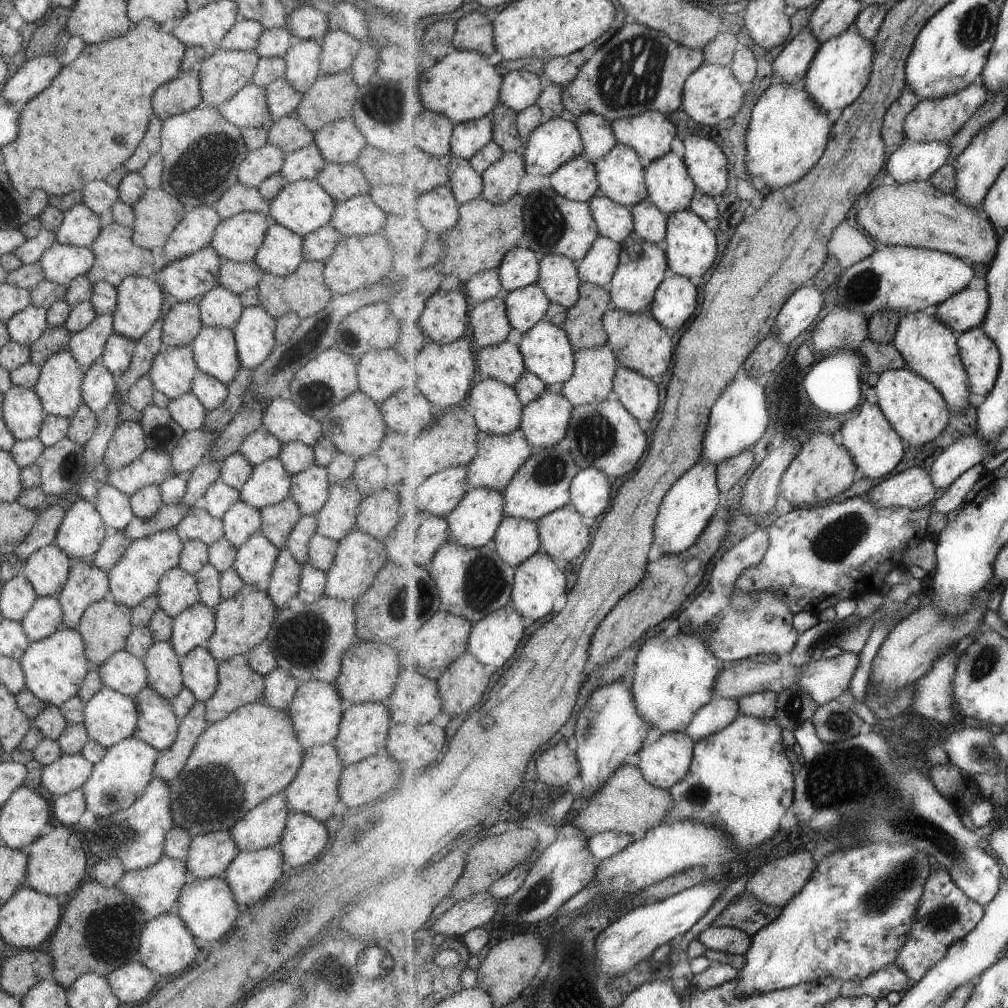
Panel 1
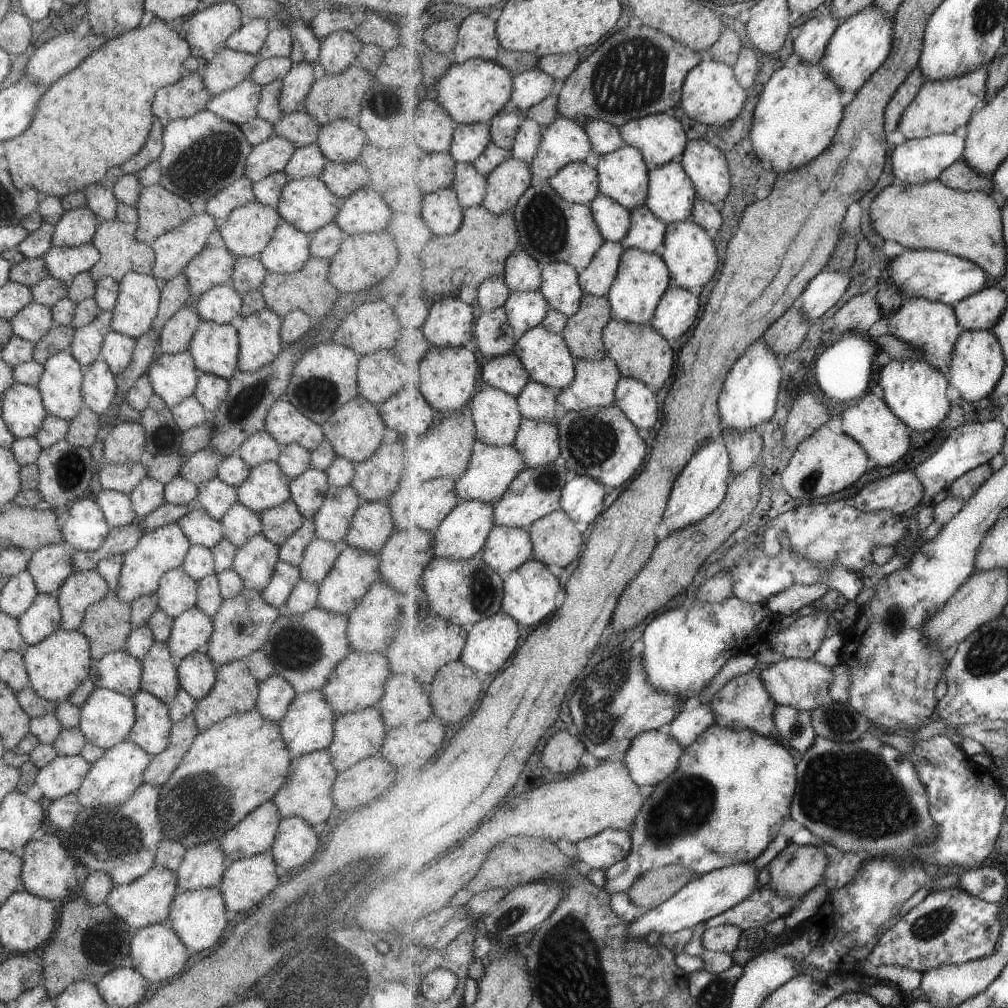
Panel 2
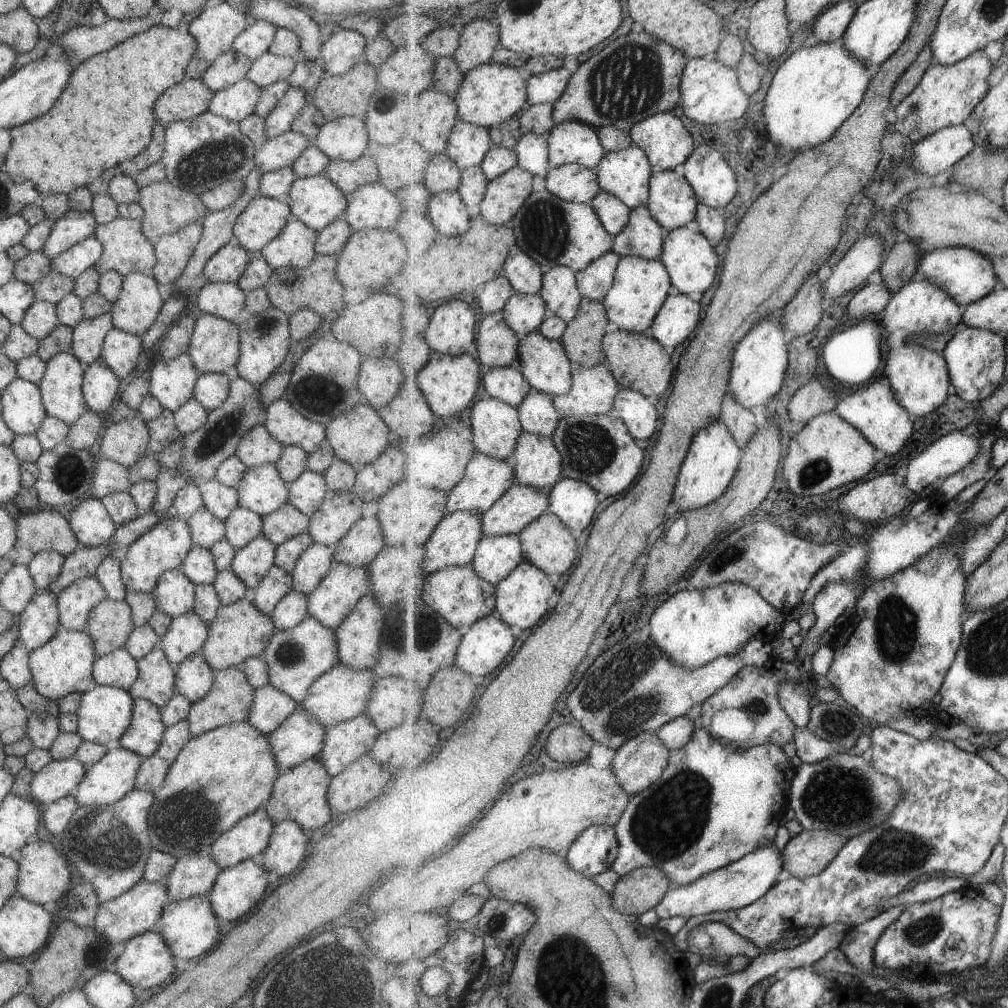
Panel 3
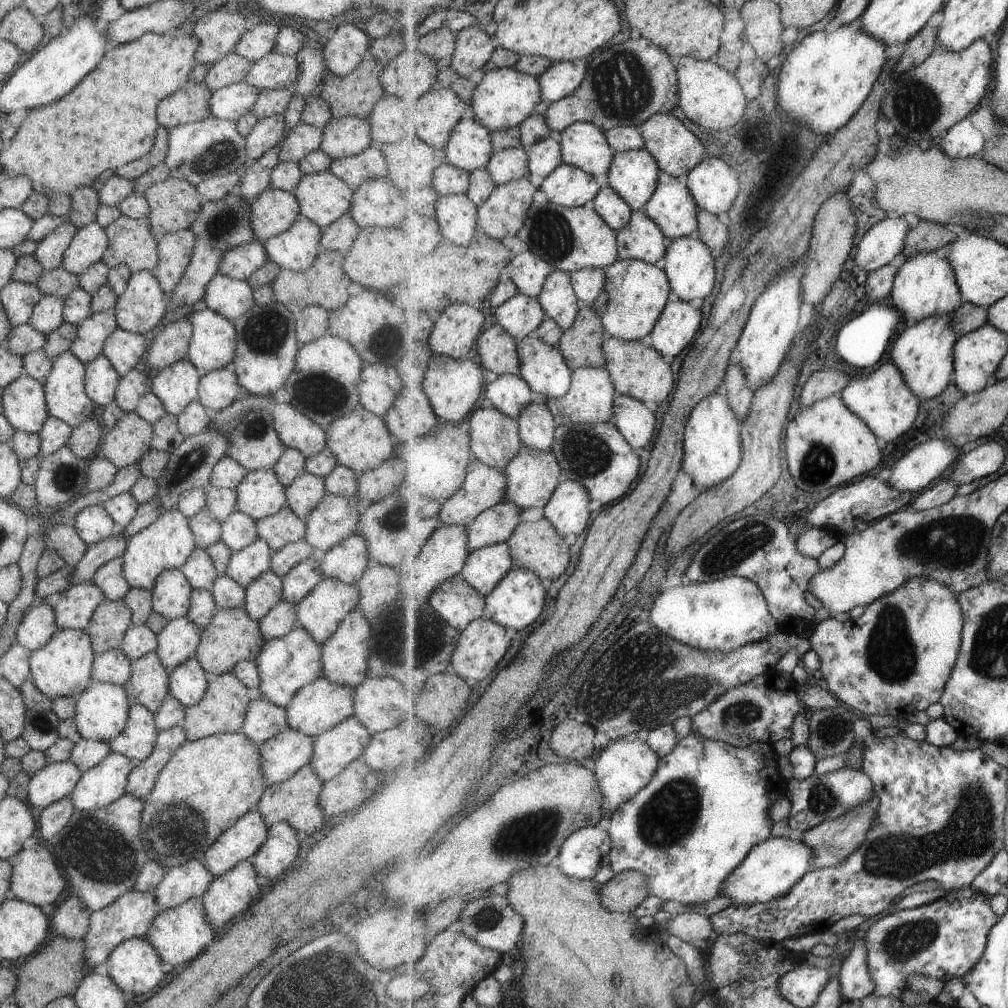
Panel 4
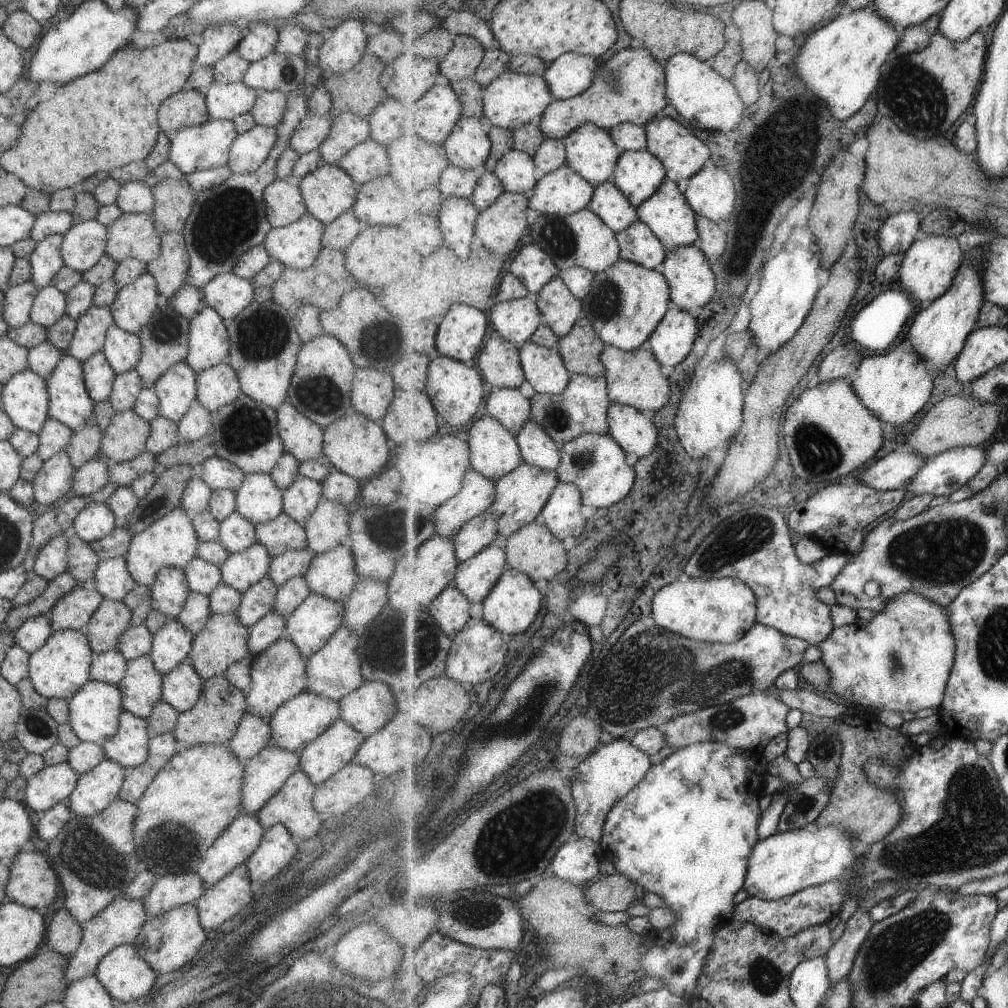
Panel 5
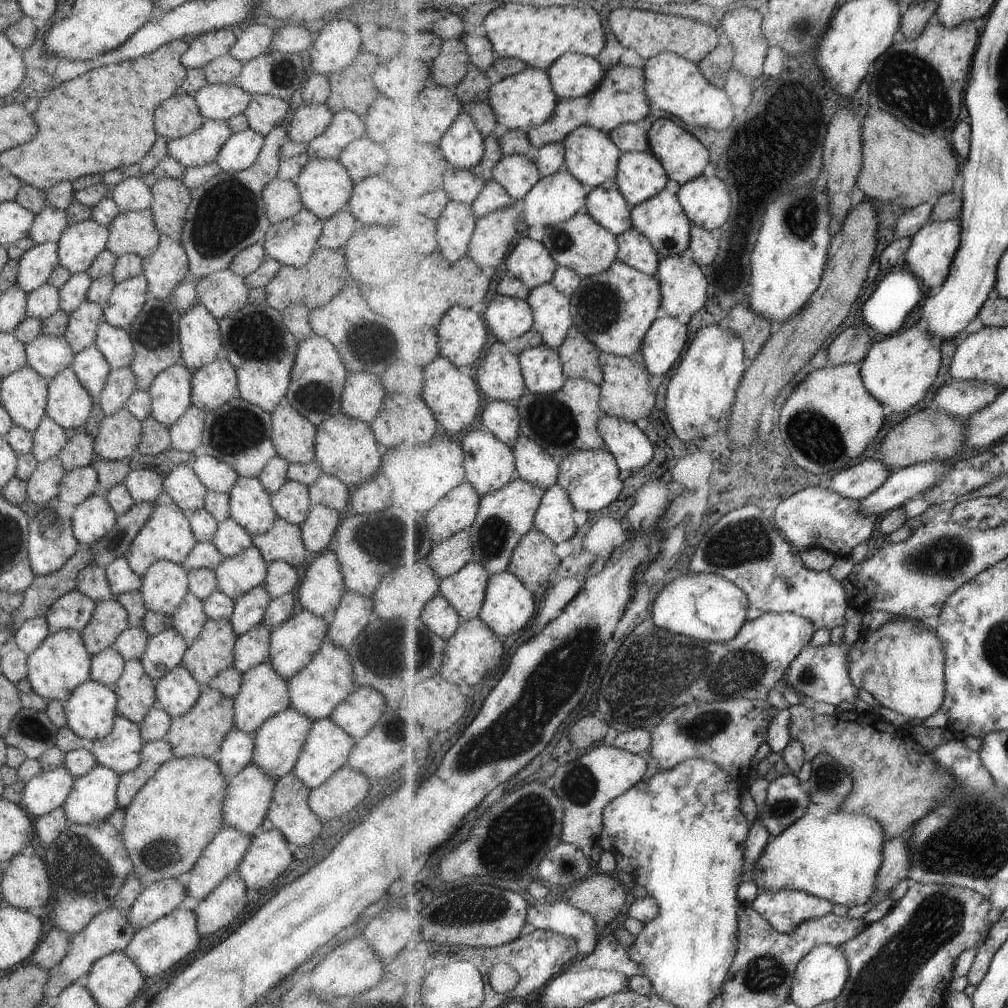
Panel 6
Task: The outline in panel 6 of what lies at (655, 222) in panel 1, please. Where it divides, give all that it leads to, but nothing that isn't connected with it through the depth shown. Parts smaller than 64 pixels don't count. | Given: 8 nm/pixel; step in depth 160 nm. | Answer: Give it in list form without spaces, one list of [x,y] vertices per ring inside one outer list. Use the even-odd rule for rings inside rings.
[[[631,228],[626,233],[617,236],[619,242],[618,261],[639,270],[644,274],[656,276],[659,271],[659,252],[643,236],[637,228]]]

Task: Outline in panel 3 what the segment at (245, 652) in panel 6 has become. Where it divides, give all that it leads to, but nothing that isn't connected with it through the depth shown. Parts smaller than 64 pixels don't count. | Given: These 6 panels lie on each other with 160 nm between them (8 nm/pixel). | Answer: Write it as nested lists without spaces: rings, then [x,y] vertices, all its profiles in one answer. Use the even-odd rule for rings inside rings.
[[[295,591],[285,594],[268,613],[274,630],[293,628],[307,617],[306,596]]]

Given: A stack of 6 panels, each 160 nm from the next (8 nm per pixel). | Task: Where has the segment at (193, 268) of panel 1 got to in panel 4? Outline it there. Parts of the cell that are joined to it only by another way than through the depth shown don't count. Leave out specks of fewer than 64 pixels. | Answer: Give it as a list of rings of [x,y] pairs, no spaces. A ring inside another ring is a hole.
[[[255,240],[230,248],[218,260],[216,272],[220,275],[246,281],[246,278],[267,261],[263,245]]]

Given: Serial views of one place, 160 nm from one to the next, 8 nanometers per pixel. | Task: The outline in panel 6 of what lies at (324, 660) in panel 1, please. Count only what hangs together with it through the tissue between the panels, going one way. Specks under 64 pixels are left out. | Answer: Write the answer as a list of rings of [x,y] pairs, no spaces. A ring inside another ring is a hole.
[[[261,662],[253,666],[251,670],[241,676],[241,687],[231,702],[231,718],[233,718],[233,730],[253,734],[263,722],[271,716],[275,716],[289,707],[289,696],[287,696],[287,681],[279,678],[273,668],[267,662]]]

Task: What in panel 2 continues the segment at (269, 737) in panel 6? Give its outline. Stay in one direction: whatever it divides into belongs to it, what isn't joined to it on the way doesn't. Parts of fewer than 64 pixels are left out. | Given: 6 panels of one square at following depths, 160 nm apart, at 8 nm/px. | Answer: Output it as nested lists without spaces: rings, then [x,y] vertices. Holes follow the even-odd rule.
[[[351,650],[337,663],[320,691],[335,714],[355,712],[374,706],[383,694],[384,682],[390,674],[390,668],[383,653]]]

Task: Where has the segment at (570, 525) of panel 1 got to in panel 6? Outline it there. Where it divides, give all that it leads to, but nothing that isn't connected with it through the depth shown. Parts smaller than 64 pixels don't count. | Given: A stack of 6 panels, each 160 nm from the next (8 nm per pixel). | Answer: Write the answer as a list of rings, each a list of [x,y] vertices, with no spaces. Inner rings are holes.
[[[534,529],[515,548],[509,566],[510,572],[525,586],[547,585],[547,582],[552,582],[557,566],[561,565],[555,545],[553,540],[547,538],[547,534]]]

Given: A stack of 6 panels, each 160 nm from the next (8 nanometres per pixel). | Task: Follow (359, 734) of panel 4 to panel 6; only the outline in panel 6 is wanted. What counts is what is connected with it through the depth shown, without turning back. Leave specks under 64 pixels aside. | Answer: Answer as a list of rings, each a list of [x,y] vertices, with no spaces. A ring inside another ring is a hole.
[[[328,718],[313,721],[311,728],[307,730],[307,738],[305,738],[303,747],[299,750],[295,765],[290,772],[305,788],[309,790],[316,788],[345,765],[349,750],[354,745],[355,739],[337,728],[333,722],[329,722]]]

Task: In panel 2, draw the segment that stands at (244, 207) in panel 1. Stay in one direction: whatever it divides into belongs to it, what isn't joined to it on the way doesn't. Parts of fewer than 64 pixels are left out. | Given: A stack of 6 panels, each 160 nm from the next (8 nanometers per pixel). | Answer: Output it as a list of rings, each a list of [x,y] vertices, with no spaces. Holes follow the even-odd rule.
[[[245,175],[216,192],[204,204],[204,211],[215,220],[224,220],[238,206],[254,200],[252,182]]]

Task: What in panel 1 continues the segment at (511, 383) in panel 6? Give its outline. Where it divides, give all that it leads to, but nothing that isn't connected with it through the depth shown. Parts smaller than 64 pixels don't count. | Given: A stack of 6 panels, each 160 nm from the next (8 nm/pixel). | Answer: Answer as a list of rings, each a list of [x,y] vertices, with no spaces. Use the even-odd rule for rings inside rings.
[[[504,296],[478,303],[471,311],[470,324],[475,350],[489,345],[498,345],[516,334],[507,314]]]

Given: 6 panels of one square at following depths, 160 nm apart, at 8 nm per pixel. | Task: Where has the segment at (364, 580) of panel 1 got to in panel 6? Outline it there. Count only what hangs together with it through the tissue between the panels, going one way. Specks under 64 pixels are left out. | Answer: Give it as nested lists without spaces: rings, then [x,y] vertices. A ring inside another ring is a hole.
[[[299,610],[297,614],[293,614],[269,634],[265,662],[273,668],[273,672],[279,678],[283,678],[286,681],[287,678],[291,679],[295,673],[303,669],[303,666],[311,660],[313,654],[315,654],[325,639],[327,621],[328,618],[319,618],[319,616],[309,614],[307,610]]]

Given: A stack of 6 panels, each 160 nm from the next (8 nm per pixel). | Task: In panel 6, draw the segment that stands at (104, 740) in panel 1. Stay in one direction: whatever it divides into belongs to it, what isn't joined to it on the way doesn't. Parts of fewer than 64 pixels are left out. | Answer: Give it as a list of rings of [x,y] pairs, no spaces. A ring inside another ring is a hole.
[[[88,679],[62,704],[65,727],[85,742],[104,738],[111,731],[113,718],[117,715],[116,703],[112,688]]]

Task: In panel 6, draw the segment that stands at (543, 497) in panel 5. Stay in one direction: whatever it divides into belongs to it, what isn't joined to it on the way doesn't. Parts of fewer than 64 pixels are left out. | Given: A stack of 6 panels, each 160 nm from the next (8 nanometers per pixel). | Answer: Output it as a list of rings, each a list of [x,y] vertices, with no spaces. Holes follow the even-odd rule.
[[[520,478],[511,482],[505,488],[486,495],[479,502],[478,518],[471,530],[471,546],[473,546],[473,562],[481,562],[489,576],[507,572],[511,558],[519,542],[527,536],[535,527],[535,516],[541,506],[546,491],[531,482],[525,482]]]

